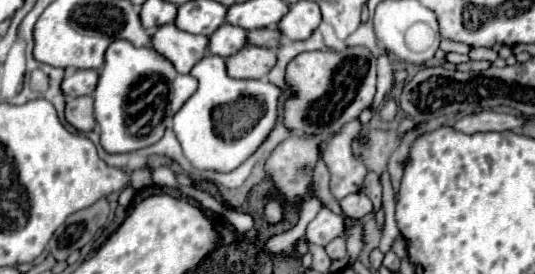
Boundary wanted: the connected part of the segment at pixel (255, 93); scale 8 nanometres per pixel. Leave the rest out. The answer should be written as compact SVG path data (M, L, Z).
M212 54L204 56L190 74L198 78L198 90L174 116L174 134L194 168L232 172L258 150L276 126L282 88L268 80L230 78L226 60Z

